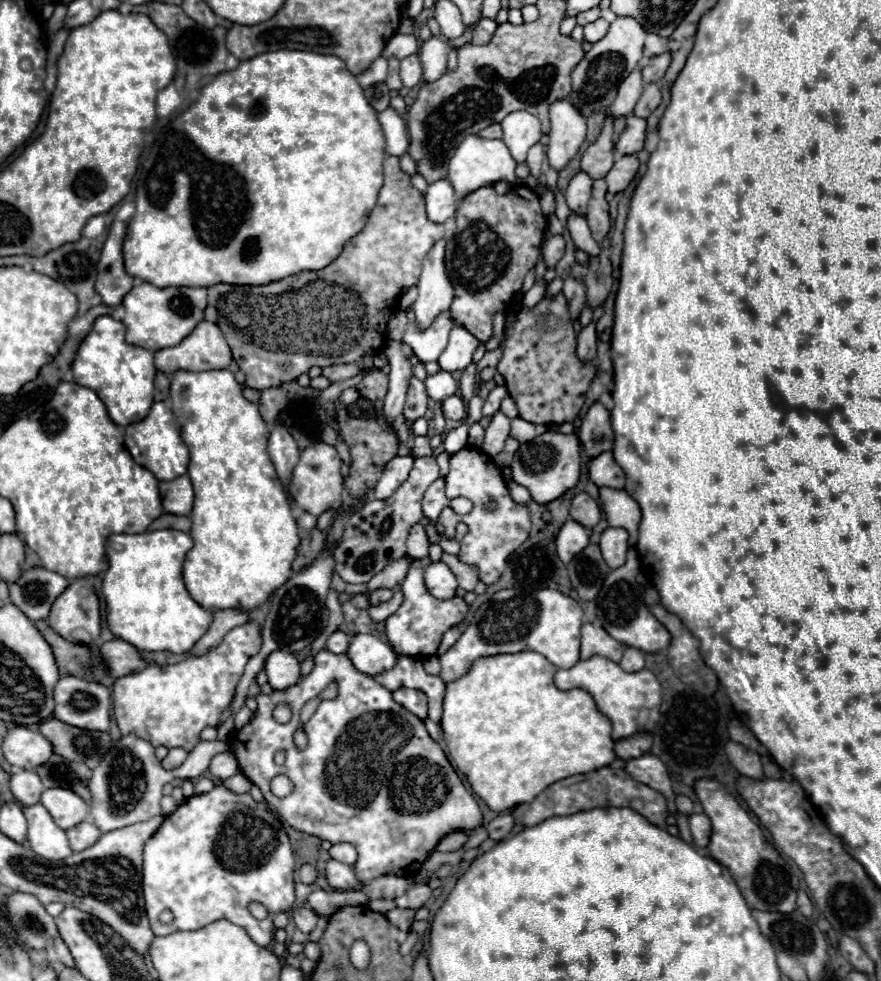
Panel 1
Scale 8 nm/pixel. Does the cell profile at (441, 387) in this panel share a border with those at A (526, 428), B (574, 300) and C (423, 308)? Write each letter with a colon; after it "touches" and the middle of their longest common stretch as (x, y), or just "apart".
A: apart
B: apart
C: apart

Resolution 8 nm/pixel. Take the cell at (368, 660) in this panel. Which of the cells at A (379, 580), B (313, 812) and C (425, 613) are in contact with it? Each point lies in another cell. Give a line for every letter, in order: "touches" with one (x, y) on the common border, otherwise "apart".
A: apart
B: touches (355, 667)
C: touches (390, 645)

